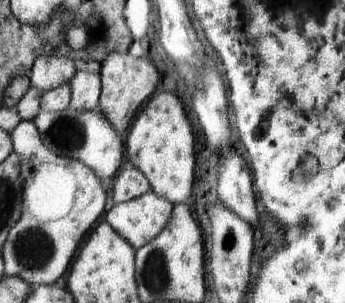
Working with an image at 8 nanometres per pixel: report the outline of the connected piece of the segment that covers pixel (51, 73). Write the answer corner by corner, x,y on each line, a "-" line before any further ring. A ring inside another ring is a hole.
43,55
32,66
29,73
31,87
44,93
65,83
70,83
77,72
75,61
69,57

